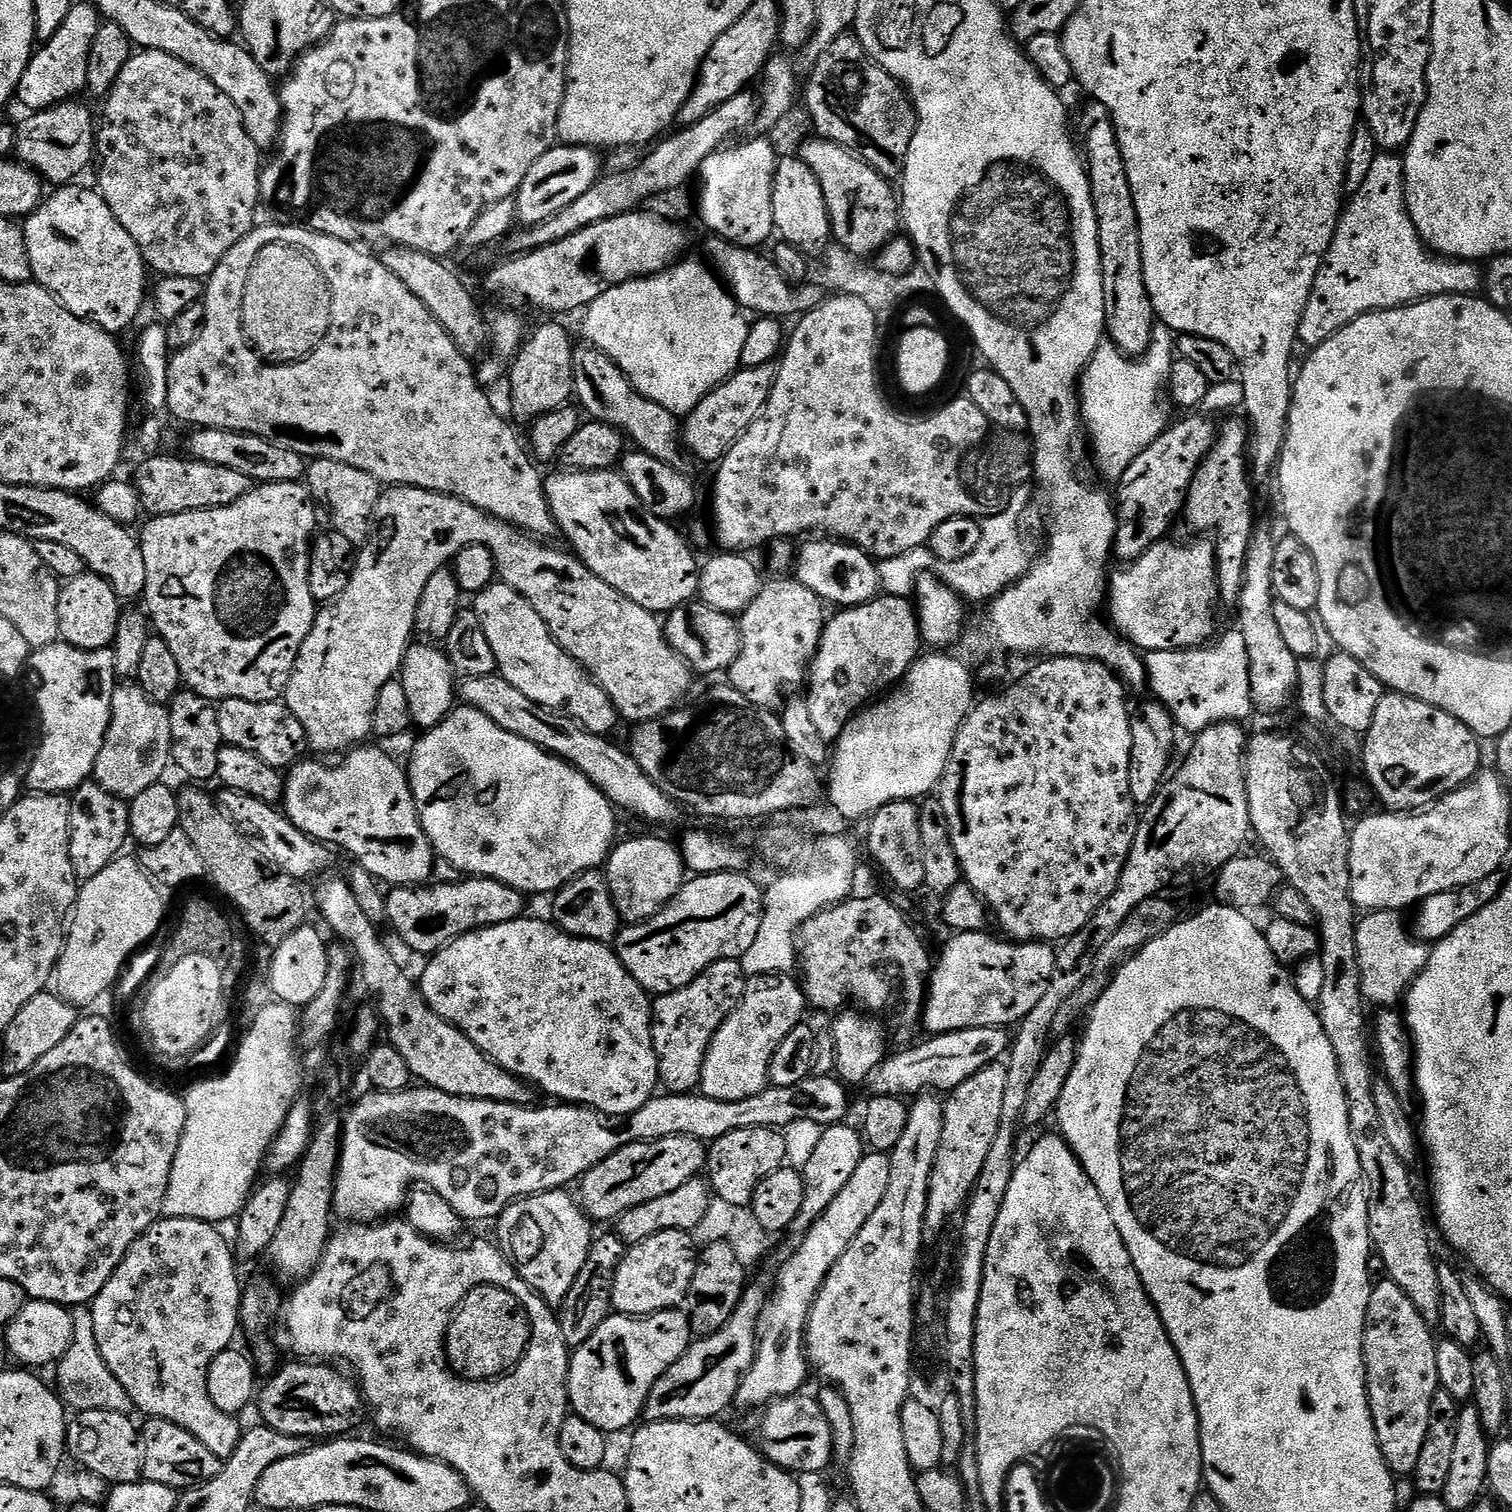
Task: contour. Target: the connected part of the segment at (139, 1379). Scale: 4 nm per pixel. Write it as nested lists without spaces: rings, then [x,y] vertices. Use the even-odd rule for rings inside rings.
[[[170,1216],[157,1220],[150,1226],[150,1230],[146,1230],[146,1234],[142,1234],[138,1238],[138,1242],[134,1242],[134,1246],[130,1246],[126,1258],[122,1258],[118,1270],[114,1270],[110,1282],[106,1282],[106,1286],[102,1286],[102,1290],[92,1301],[90,1311],[94,1318],[94,1338],[98,1338],[98,1350],[102,1350],[102,1358],[106,1358],[106,1366],[110,1366],[114,1378],[118,1378],[118,1382],[122,1382],[122,1386],[126,1386],[126,1394],[130,1394],[133,1409],[137,1413],[145,1412],[143,1414],[145,1417],[174,1422],[178,1426],[182,1426],[182,1430],[194,1434],[194,1438],[198,1438],[198,1442],[202,1442],[202,1446],[206,1446],[213,1454],[227,1458],[234,1454],[240,1441],[242,1427],[240,1428],[239,1423],[241,1421],[235,1416],[218,1410],[218,1406],[214,1406],[214,1402],[210,1398],[210,1390],[206,1390],[206,1378],[210,1374],[210,1362],[214,1362],[214,1358],[218,1358],[218,1354],[222,1354],[222,1350],[233,1347],[235,1340],[232,1339],[235,1338],[236,1331],[238,1333],[241,1331],[242,1283],[240,1284],[240,1276],[236,1273],[238,1261],[234,1255],[233,1245],[230,1243],[229,1237],[227,1240],[220,1231],[221,1229],[217,1225],[207,1224],[194,1218]]]

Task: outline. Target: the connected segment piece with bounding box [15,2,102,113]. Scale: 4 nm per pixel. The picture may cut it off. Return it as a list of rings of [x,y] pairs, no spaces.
[[[78,2],[66,14],[66,22],[62,22],[58,34],[54,38],[43,41],[33,51],[32,61],[22,74],[22,82],[18,82],[15,99],[29,113],[44,112],[48,108],[56,108],[60,104],[69,103],[79,92],[86,89],[86,62],[90,58],[90,42],[94,42],[94,34],[98,34],[102,17],[91,2]]]

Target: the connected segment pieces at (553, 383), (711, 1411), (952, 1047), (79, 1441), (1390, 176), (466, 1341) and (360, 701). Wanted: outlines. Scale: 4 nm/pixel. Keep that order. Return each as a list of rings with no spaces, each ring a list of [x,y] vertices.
[[[540,324],[536,329],[529,331],[527,333],[526,339],[520,346],[519,352],[516,353],[514,359],[510,364],[510,376],[512,372],[512,412],[520,420],[525,420],[525,422],[531,422],[537,420],[542,414],[546,414],[550,410],[555,408],[565,407],[573,399],[574,393],[572,390],[572,350],[574,347],[574,341],[572,341],[572,336],[563,328],[560,324]]]
[[[755,1282],[749,1283],[745,1287],[739,1306],[734,1310],[734,1314],[730,1314],[730,1322],[726,1322],[726,1326],[722,1326],[722,1330],[718,1330],[714,1334],[693,1339],[686,1354],[682,1354],[682,1358],[678,1358],[678,1362],[674,1362],[674,1366],[670,1366],[670,1370],[666,1370],[666,1374],[662,1374],[662,1378],[658,1378],[654,1390],[650,1390],[650,1398],[644,1407],[644,1416],[649,1421],[716,1420],[723,1417],[720,1415],[728,1407],[736,1404],[736,1395],[740,1389],[742,1378],[750,1370],[756,1357],[756,1345],[760,1339],[760,1319],[764,1303],[768,1300],[768,1294],[767,1287],[763,1288],[762,1285],[755,1284]]]
[[[971,1028],[932,1034],[924,1039],[928,1040],[922,1041],[921,1044],[913,1043],[903,1047],[906,1049],[902,1052],[893,1051],[885,1056],[868,1079],[872,1096],[915,1098],[933,1090],[940,1094],[950,1093],[962,1086],[966,1078],[978,1074],[978,1070],[997,1063],[1010,1047],[1008,1028]]]
[[[85,1408],[75,1415],[67,1421],[67,1455],[71,1459],[73,1456],[83,1471],[93,1472],[110,1486],[137,1484],[144,1474],[144,1442],[141,1429],[131,1420],[133,1417],[101,1408]]]
[[[1377,154],[1366,182],[1362,182],[1362,187],[1351,193],[1350,199],[1343,205],[1330,250],[1324,255],[1322,266],[1314,278],[1310,298],[1302,314],[1298,340],[1301,345],[1308,344],[1309,349],[1314,349],[1368,312],[1404,308],[1420,300],[1433,300],[1436,296],[1474,296],[1485,284],[1486,276],[1479,263],[1435,255],[1420,239],[1404,201],[1403,159],[1396,154]]]
[[[483,1284],[470,1290],[460,1307],[452,1314],[448,1336],[444,1340],[448,1366],[464,1380],[491,1380],[503,1376],[511,1372],[516,1363],[524,1357],[531,1337],[532,1323],[522,1302],[518,1302],[518,1298],[510,1294],[510,1290],[502,1290],[493,1284]]]
[[[392,486],[387,490],[381,491],[380,501],[372,515],[372,535],[368,537],[368,541],[359,549],[354,570],[348,576],[350,582],[347,584],[346,590],[342,590],[342,594],[338,594],[336,600],[323,605],[317,611],[316,620],[312,624],[310,634],[306,638],[306,642],[302,642],[302,646],[298,650],[298,658],[294,662],[294,670],[290,674],[290,682],[286,686],[282,697],[283,703],[287,704],[294,714],[294,718],[298,718],[298,722],[302,722],[302,730],[306,730],[308,742],[313,753],[340,752],[339,754],[344,754],[357,746],[363,745],[367,741],[364,739],[373,735],[374,706],[378,706],[378,694],[382,694],[382,686],[386,686],[386,682],[390,682],[399,673],[400,663],[404,661],[408,645],[413,643],[414,633],[416,632],[418,602],[422,602],[422,589],[426,587],[426,582],[430,582],[430,577],[433,574],[438,574],[440,568],[451,565],[462,549],[466,546],[478,546],[479,544],[486,546],[486,550],[490,550],[490,554],[494,554],[497,577],[503,583],[509,584],[514,590],[518,590],[518,594],[522,594],[522,598],[526,598],[526,602],[530,602],[530,606],[534,606],[534,610],[538,610],[538,618],[542,618],[542,622],[546,622],[546,626],[550,630],[550,634],[558,642],[558,646],[562,646],[562,650],[566,650],[566,654],[570,654],[570,658],[578,661],[591,674],[592,679],[598,682],[598,686],[602,686],[602,690],[606,690],[610,702],[614,702],[617,713],[623,719],[625,716],[626,719],[632,720],[631,722],[656,720],[668,712],[673,712],[675,708],[681,707],[685,703],[684,695],[692,688],[694,673],[688,667],[688,663],[673,650],[670,642],[665,638],[664,625],[657,613],[638,606],[638,602],[630,602],[630,598],[618,594],[618,590],[614,590],[614,586],[606,586],[606,582],[602,582],[602,578],[595,576],[571,551],[565,550],[563,552],[560,548],[551,548],[548,545],[551,543],[535,536],[530,536],[527,532],[521,532],[519,528],[515,528],[512,524],[502,522],[498,518],[478,510],[478,506],[470,506],[470,502],[466,502],[462,498],[447,496],[434,490],[422,490],[414,486]]]

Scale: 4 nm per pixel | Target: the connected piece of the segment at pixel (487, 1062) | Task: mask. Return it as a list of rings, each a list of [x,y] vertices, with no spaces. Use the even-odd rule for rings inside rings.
[[[343,875],[331,876],[324,878],[329,880],[319,881],[321,884],[316,892],[316,904],[320,907],[325,922],[346,940],[344,942],[351,948],[355,959],[364,963],[361,968],[359,965],[358,976],[360,972],[365,986],[376,992],[377,998],[380,999],[378,1014],[386,1029],[387,1043],[396,1047],[402,1058],[406,1058],[406,1066],[410,1066],[413,1077],[421,1085],[437,1088],[451,1096],[493,1100],[503,1104],[531,1105],[533,1085],[501,1068],[481,1048],[474,1046],[474,1042],[470,1042],[465,1032],[443,1020],[429,1006],[420,993],[417,981],[413,977],[411,980],[400,969],[399,962],[392,957],[392,952],[384,945],[383,938],[376,936],[377,925],[373,924],[370,918],[366,918],[362,906],[358,906],[358,898],[354,898],[354,890],[347,879]]]

